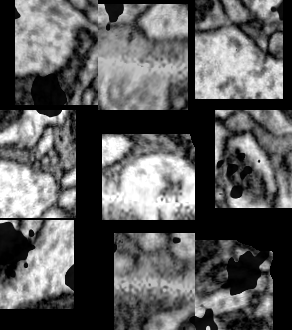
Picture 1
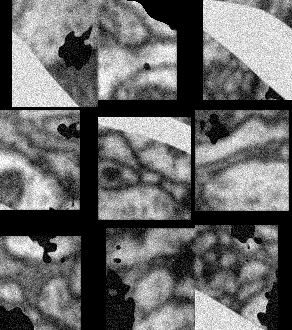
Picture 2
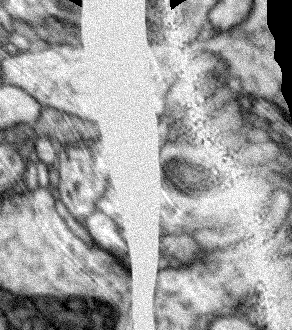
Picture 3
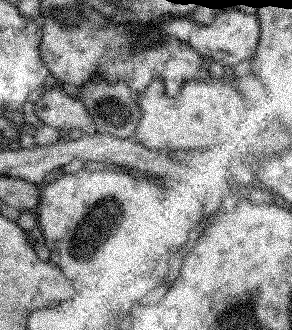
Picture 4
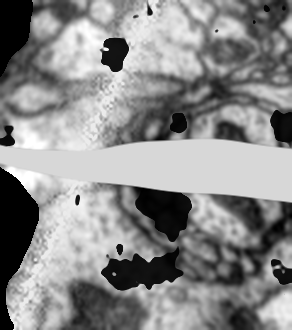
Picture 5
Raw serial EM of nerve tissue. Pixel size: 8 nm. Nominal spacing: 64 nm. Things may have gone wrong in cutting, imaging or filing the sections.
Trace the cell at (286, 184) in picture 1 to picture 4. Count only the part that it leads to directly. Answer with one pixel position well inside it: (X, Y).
(205, 112)

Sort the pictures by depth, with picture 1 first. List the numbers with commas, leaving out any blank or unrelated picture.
1, 3, 2, 5, 4

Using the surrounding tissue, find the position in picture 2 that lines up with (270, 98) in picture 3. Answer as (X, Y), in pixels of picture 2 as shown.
(201, 233)

